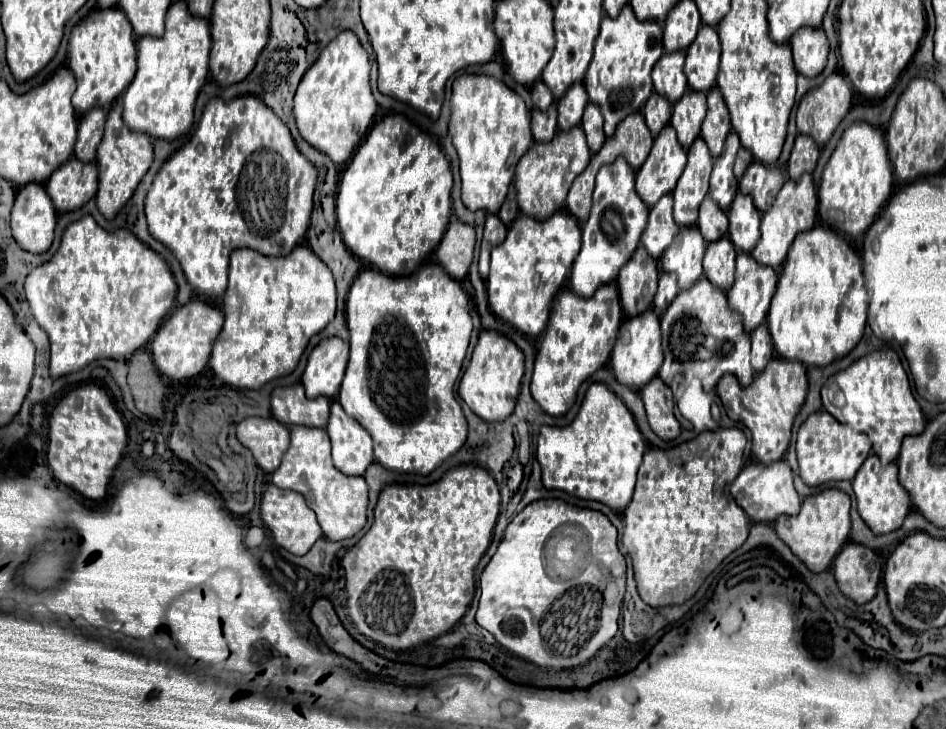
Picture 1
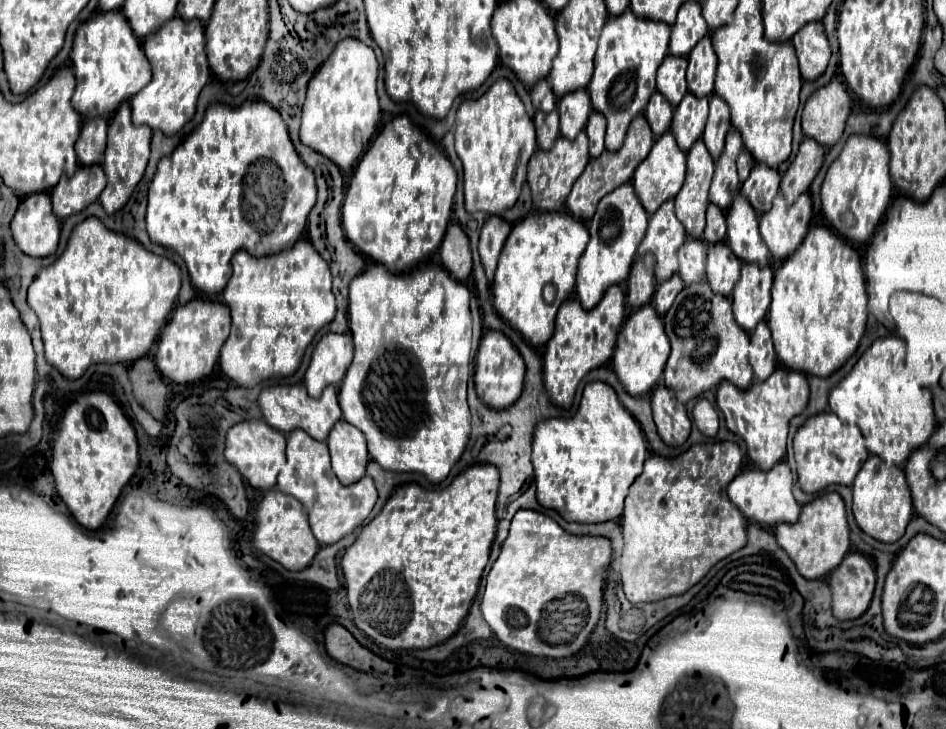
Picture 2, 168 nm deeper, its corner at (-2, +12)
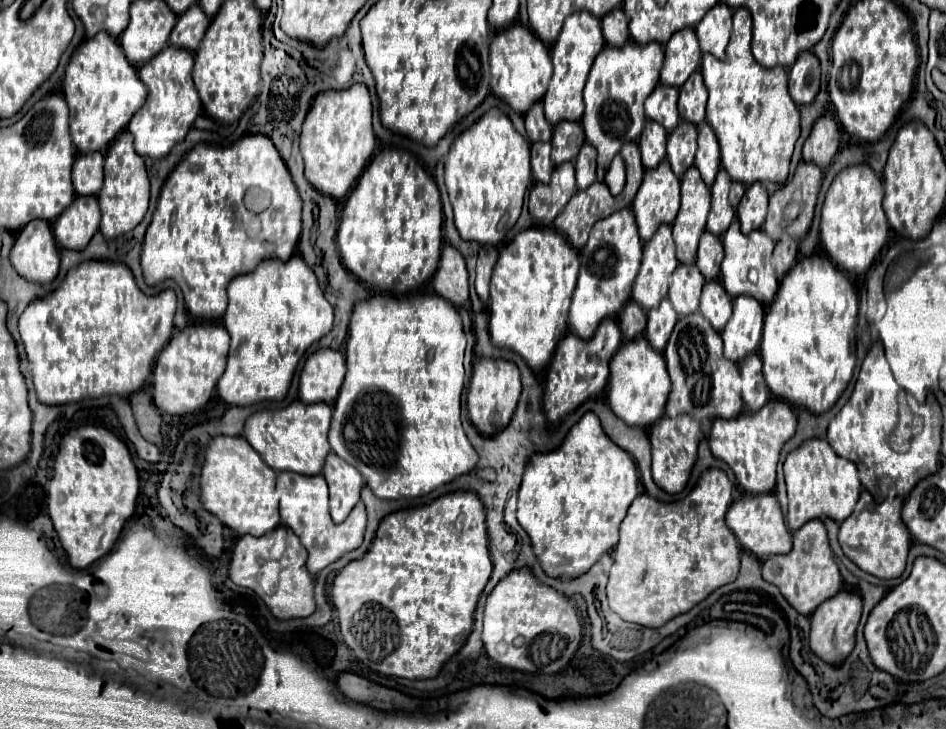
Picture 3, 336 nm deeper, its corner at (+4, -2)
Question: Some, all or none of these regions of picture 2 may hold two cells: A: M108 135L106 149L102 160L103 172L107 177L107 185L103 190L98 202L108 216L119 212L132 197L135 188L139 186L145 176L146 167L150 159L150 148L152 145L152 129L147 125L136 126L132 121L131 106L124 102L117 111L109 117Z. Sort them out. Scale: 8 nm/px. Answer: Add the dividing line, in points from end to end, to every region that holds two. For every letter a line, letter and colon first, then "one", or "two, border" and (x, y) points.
A: one

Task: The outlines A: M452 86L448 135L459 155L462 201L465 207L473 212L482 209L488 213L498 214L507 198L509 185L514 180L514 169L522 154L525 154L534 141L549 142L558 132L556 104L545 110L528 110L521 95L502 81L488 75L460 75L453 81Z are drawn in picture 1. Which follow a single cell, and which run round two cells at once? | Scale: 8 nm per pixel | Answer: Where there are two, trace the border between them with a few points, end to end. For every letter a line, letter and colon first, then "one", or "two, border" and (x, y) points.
A: two, border (530, 110), (530, 128), (534, 140)

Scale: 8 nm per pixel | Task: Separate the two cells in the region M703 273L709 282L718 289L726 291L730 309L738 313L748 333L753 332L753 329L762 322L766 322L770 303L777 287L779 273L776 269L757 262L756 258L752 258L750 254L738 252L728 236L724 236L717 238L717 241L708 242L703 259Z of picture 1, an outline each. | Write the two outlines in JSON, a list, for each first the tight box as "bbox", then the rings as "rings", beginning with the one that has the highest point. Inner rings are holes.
[{"bbox":[703,236,738,290],"rings":[[[728,236],[708,242],[703,259],[704,277],[718,289],[729,290],[736,275],[737,255],[738,251]]]},{"bbox":[726,252,778,333],"rings":[[[738,252],[736,275],[733,284],[730,285],[729,290],[726,290],[726,296],[730,309],[738,313],[748,333],[753,332],[753,329],[762,322],[766,322],[770,303],[777,287],[778,274],[772,266],[757,262],[756,258],[752,258],[750,254]]]}]

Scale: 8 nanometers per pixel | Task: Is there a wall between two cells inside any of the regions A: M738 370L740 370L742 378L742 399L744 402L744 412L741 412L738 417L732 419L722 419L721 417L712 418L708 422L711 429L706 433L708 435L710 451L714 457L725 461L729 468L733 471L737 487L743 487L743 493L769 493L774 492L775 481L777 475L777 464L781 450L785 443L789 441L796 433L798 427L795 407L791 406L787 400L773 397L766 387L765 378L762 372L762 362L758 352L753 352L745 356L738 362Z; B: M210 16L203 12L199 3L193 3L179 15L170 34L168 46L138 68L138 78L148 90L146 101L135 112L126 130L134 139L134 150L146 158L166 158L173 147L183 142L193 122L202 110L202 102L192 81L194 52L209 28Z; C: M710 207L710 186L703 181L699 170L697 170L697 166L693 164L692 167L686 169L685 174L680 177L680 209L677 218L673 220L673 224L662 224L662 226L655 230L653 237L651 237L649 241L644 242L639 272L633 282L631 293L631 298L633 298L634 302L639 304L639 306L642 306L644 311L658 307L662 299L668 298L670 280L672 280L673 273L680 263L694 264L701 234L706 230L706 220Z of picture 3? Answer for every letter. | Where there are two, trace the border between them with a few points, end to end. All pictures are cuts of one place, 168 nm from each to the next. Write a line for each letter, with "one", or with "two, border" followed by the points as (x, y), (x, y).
A: two, border (771, 395), (759, 410), (744, 410)
B: two, border (168, 44), (170, 43), (175, 47), (181, 47), (193, 52)
C: two, border (671, 224), (675, 256), (680, 262)

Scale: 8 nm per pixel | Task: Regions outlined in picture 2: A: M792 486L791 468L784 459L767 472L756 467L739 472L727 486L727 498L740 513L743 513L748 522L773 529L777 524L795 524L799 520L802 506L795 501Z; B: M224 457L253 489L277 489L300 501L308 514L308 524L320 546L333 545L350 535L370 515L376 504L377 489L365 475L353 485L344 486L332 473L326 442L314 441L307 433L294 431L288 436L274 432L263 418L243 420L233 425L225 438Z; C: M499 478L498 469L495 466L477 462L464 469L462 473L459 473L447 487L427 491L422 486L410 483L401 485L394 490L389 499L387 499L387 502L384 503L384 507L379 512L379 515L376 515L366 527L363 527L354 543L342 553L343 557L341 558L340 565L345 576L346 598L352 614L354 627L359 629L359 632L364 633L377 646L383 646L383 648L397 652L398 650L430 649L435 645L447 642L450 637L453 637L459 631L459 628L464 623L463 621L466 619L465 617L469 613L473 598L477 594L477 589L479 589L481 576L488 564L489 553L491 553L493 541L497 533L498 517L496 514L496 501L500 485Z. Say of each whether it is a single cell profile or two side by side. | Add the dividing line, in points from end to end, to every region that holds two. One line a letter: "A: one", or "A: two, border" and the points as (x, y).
A: one
B: two, border (286, 436), (285, 465), (277, 475), (276, 487)
C: one

